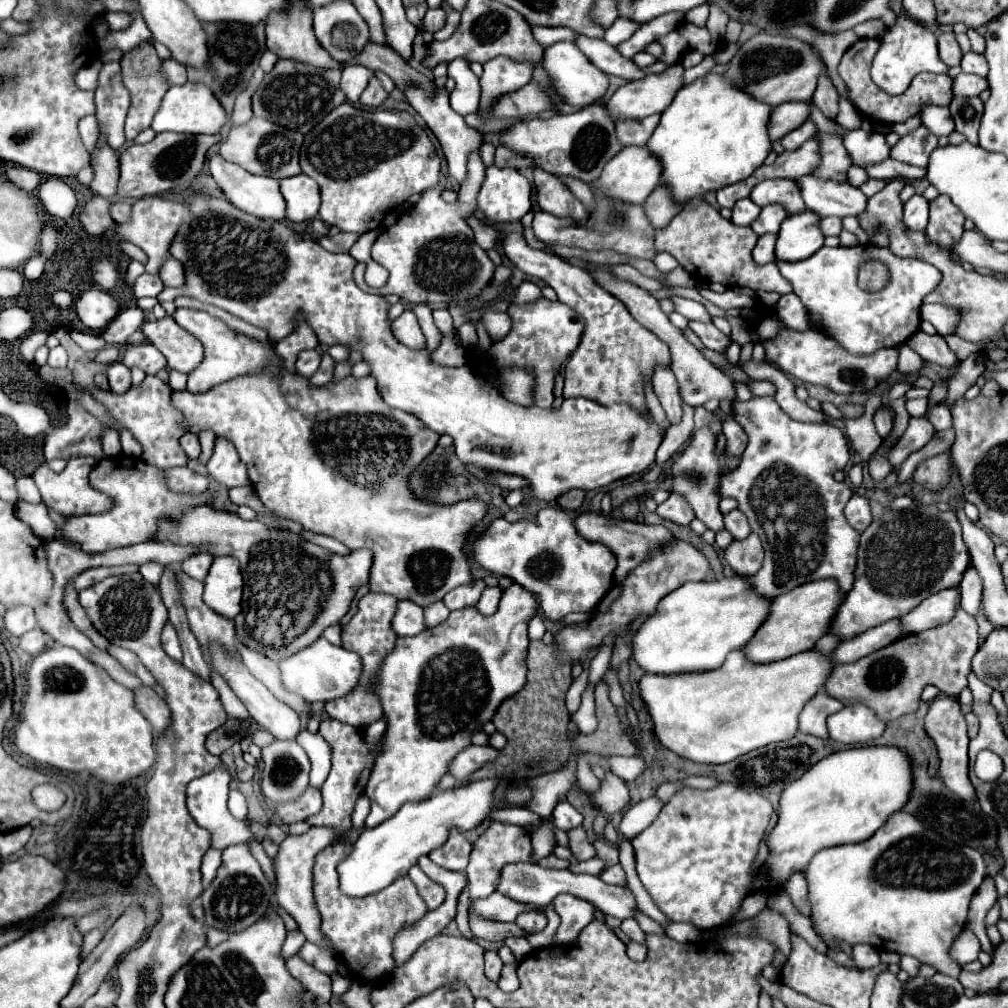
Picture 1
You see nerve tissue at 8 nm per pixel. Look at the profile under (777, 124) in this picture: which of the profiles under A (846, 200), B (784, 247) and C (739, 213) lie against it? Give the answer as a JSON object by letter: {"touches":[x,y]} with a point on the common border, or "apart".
{"A":"apart","B":"apart","C":"apart"}

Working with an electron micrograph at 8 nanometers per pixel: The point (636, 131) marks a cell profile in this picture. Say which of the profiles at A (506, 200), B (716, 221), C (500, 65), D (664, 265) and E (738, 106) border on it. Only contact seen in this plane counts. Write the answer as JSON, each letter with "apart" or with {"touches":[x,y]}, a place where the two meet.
{"A":"apart","B":"apart","C":"apart","D":"apart","E":{"touches":[655,129]}}

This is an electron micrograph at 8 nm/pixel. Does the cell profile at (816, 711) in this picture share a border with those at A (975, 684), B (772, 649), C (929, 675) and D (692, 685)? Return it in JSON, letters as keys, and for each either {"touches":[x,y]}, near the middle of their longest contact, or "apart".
{"A":"apart","B":"apart","C":{"touches":[834,697]},"D":{"touches":[803,709]}}

